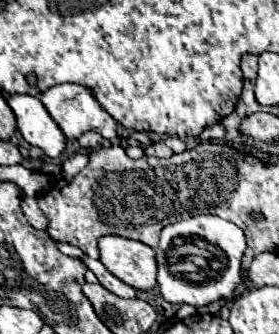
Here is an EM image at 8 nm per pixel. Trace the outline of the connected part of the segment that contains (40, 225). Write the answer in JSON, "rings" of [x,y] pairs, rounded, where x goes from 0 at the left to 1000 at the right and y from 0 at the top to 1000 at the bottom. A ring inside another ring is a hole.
{"rings":[[[86,590],[79,596],[79,632],[100,656],[100,668],[122,680],[122,686],[143,686],[143,692],[165,692],[172,686],[172,650],[151,638],[151,626],[129,614],[129,596],[115,590]]]}

